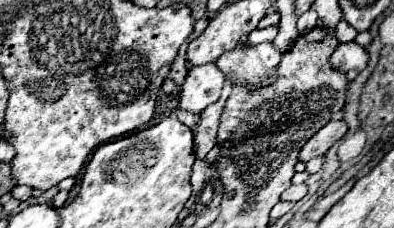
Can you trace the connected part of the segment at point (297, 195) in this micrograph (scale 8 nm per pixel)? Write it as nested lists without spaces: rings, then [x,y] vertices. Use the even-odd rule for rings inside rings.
[[[301,183],[301,185],[291,185],[287,191],[283,191],[281,199],[283,199],[283,201],[293,201],[293,203],[297,203],[299,199],[305,197],[305,193],[307,193],[307,185],[305,185],[305,183]]]

